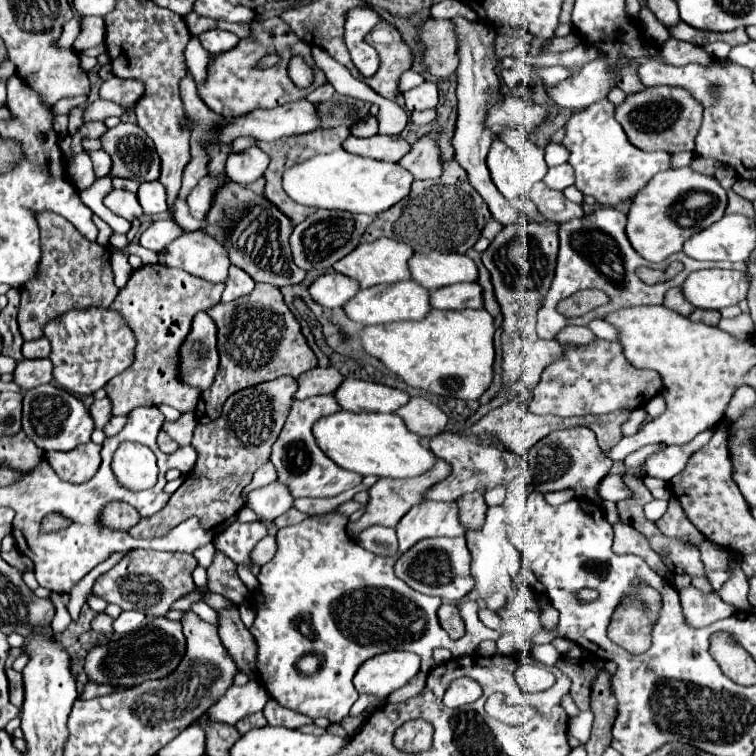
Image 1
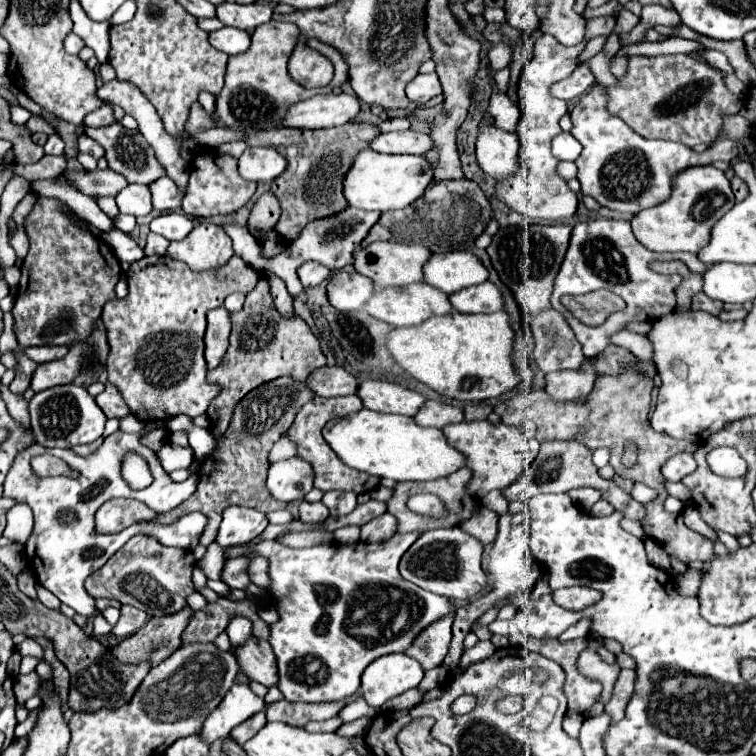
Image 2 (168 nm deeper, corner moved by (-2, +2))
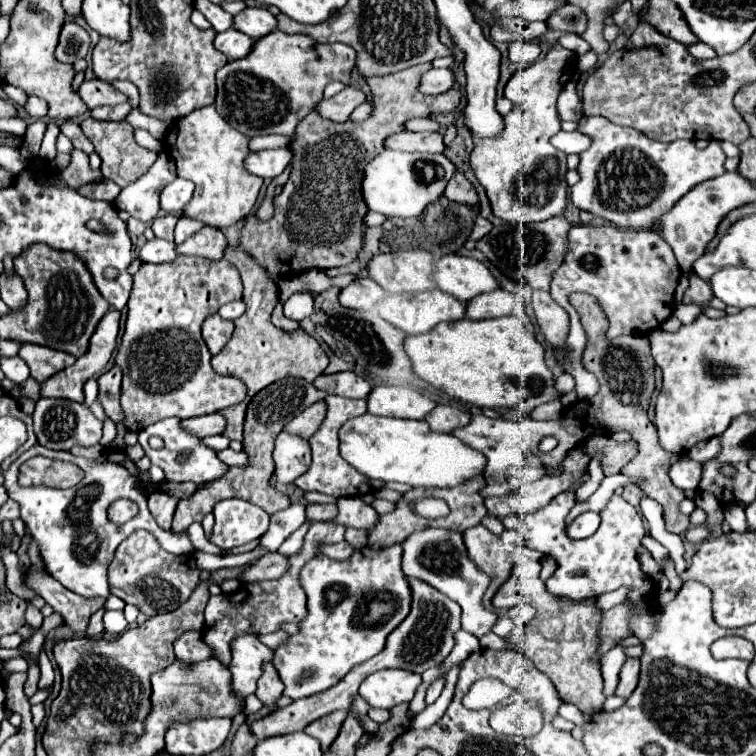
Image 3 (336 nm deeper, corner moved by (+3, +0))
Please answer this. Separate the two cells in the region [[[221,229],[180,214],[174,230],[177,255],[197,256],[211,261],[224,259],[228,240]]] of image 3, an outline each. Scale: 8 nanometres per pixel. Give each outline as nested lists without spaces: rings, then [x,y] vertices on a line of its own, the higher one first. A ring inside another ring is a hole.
[[[180,214],[174,230],[175,245],[181,244],[184,240],[190,238],[190,236],[198,233],[202,228],[205,228],[206,225],[207,224],[205,222],[201,222],[201,220],[187,218]]]
[[[206,225],[181,244],[175,245],[177,255],[197,256],[211,261],[224,259],[225,248],[228,248],[229,244],[220,230]]]

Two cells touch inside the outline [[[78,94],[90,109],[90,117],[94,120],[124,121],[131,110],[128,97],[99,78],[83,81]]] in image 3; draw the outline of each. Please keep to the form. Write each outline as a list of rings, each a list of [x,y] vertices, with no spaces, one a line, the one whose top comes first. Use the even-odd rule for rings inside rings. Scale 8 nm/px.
[[[99,78],[83,81],[78,88],[78,94],[90,110],[107,104],[128,103],[128,97],[124,93],[113,88],[110,83],[99,80]]]
[[[128,103],[123,104],[107,104],[104,106],[99,106],[92,108],[90,110],[90,117],[94,120],[101,121],[124,121],[124,117],[128,115],[129,110],[131,110]]]

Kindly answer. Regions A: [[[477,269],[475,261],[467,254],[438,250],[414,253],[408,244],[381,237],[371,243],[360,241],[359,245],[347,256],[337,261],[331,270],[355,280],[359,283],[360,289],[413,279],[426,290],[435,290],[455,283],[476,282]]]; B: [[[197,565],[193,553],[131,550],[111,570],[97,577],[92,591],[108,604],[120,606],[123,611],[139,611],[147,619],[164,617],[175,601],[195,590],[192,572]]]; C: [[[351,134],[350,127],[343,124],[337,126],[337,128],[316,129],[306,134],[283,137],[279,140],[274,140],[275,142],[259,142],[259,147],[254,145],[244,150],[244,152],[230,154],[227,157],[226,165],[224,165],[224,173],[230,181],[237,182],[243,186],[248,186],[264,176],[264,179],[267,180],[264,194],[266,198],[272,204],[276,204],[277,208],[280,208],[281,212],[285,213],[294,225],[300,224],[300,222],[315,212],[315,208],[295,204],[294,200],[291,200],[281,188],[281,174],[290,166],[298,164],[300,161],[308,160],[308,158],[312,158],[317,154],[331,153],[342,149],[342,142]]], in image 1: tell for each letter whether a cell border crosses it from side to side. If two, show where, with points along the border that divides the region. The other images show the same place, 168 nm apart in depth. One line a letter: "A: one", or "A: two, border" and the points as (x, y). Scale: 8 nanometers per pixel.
A: two, border (414, 253), (407, 261), (410, 278)
B: one
C: two, border (257, 147), (269, 158), (268, 165), (263, 173), (264, 175)

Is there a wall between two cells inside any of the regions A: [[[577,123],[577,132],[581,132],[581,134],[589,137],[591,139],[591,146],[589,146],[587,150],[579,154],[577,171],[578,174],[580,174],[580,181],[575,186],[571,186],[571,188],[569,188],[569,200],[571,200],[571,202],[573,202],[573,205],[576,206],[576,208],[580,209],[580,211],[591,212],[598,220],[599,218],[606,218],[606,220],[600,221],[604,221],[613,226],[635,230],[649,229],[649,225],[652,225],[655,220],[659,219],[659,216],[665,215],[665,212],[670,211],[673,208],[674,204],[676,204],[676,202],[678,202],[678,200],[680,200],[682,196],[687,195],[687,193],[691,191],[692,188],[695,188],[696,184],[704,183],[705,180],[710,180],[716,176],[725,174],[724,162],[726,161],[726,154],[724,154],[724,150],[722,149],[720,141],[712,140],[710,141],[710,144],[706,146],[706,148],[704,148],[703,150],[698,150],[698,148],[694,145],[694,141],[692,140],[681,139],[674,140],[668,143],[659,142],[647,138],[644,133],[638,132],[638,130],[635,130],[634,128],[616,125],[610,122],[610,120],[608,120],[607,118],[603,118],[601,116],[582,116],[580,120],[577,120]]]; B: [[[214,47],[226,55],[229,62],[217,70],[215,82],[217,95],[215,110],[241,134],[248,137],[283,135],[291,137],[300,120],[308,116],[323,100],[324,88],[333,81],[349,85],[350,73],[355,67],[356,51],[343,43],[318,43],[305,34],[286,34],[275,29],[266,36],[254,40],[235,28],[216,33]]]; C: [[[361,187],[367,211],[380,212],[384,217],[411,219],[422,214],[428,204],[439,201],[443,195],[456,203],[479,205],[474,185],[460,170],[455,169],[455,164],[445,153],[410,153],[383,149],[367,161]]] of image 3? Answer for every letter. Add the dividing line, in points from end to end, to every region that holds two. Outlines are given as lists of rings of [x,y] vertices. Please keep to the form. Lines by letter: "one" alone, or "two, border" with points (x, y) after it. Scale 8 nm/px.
A: one
B: two, border (254, 40), (250, 51), (245, 56), (229, 61)
C: two, border (455, 169), (446, 182), (443, 194)

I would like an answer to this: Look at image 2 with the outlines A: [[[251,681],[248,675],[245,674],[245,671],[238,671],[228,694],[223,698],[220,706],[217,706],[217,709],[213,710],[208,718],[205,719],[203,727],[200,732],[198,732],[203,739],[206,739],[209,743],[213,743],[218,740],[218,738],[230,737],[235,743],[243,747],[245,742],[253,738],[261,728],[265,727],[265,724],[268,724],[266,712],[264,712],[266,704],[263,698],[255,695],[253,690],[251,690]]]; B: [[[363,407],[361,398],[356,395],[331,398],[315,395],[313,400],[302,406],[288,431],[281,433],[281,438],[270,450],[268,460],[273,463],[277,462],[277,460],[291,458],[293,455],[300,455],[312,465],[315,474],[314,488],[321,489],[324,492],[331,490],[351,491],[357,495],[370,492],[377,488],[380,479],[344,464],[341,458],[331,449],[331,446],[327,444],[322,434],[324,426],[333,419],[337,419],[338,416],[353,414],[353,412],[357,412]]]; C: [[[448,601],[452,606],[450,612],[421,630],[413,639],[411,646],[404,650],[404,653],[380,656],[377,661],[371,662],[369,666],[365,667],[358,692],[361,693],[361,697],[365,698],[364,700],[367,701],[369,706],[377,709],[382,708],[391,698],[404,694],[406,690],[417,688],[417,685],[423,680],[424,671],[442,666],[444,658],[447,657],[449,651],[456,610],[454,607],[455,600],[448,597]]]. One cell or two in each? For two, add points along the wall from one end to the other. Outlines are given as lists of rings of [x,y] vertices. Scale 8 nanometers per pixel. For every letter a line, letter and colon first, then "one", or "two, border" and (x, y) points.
A: two, border (263, 711), (257, 711), (239, 723), (229, 733), (230, 736)
B: two, border (288, 431), (288, 435), (297, 445), (298, 454)
C: two, border (403, 653), (414, 658), (423, 671)

